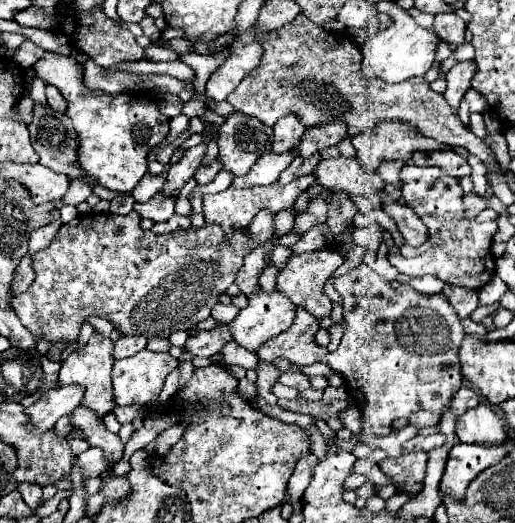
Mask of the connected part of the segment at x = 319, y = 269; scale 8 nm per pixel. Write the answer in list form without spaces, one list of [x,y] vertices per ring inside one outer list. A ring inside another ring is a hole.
[[[316,250],[316,252],[304,252],[304,254],[294,254],[286,268],[280,272],[276,280],[276,288],[284,292],[294,306],[306,308],[310,314],[316,318],[328,316],[332,312],[332,302],[324,296],[324,282],[336,272],[338,266],[344,264],[344,258],[340,256],[338,250]]]

